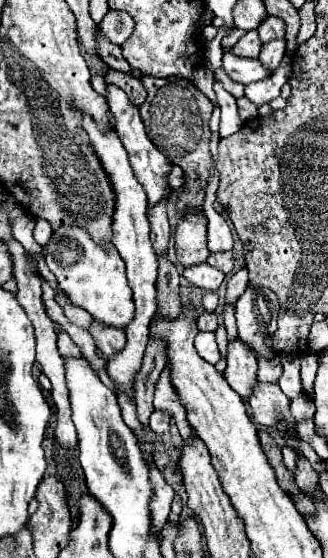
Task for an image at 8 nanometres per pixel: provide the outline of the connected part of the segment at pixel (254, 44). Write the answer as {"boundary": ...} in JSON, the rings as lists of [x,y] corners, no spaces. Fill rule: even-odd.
{"boundary":[[[257,31],[245,33],[231,51],[233,51],[235,55],[239,55],[239,57],[257,57],[259,51],[261,51],[261,41],[259,41]]]}

